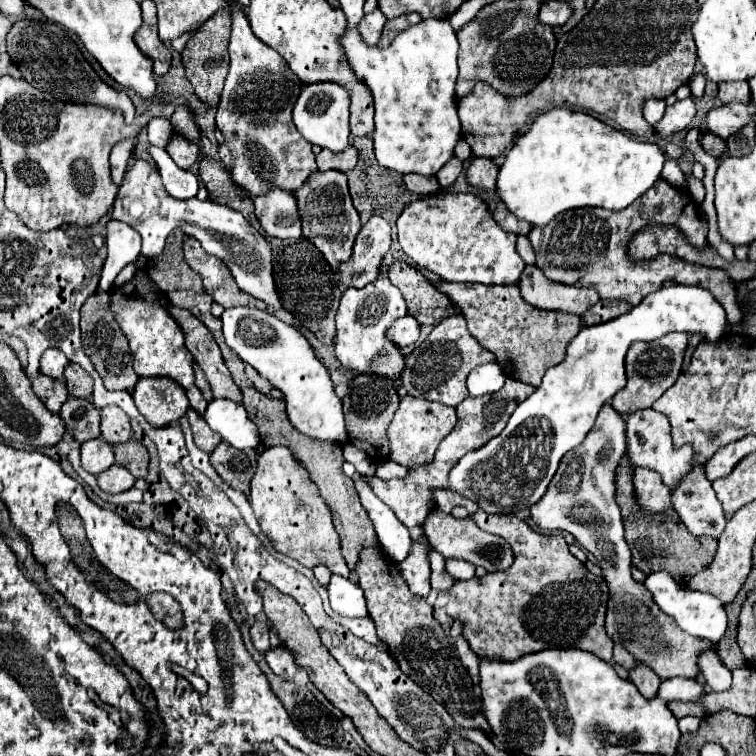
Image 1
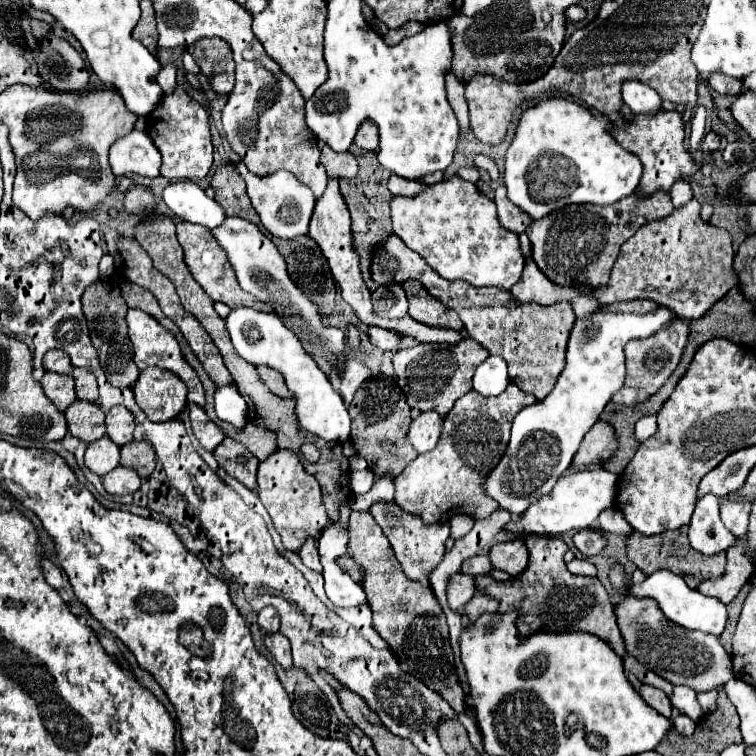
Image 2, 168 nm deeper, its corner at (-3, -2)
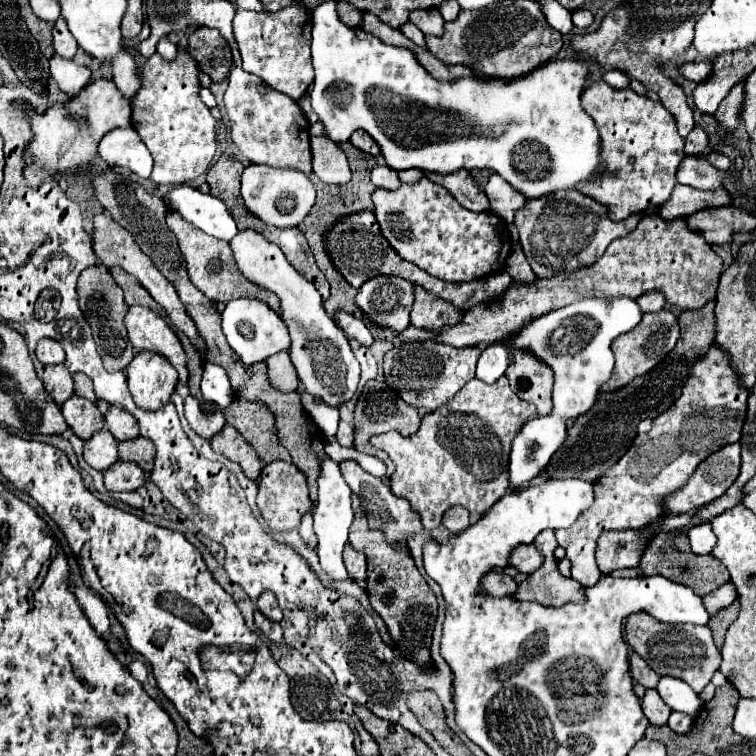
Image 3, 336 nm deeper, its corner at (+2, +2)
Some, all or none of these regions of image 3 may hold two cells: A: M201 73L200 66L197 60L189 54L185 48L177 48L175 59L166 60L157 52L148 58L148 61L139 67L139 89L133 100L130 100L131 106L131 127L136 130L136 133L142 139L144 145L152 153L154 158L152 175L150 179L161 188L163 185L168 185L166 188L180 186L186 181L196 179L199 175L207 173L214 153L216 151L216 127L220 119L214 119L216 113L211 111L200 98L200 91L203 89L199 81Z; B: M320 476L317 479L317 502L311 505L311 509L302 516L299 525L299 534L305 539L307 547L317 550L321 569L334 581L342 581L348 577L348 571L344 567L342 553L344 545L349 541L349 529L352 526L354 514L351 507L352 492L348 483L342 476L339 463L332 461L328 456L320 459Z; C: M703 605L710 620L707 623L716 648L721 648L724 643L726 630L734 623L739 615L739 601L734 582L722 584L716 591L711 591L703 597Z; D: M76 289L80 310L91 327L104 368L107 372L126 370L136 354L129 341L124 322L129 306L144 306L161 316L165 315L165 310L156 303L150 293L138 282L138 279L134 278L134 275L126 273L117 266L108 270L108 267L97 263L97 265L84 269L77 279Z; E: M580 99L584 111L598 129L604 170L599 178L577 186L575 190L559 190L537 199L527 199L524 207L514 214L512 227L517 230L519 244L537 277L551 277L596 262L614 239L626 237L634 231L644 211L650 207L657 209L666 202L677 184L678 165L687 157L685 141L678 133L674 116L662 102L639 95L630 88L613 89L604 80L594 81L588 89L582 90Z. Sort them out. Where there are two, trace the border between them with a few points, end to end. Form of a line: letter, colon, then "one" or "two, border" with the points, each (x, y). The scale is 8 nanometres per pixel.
A: one
B: two, border (314, 503), (312, 510), (312, 528), (316, 535), (316, 545), (314, 548)
C: two, border (736, 600), (723, 609), (710, 617)
D: two, border (109, 269), (111, 277), (123, 292), (124, 302), (128, 306)
E: two, border (575, 190), (599, 202), (606, 212), (616, 220), (622, 220), (636, 213), (642, 214)

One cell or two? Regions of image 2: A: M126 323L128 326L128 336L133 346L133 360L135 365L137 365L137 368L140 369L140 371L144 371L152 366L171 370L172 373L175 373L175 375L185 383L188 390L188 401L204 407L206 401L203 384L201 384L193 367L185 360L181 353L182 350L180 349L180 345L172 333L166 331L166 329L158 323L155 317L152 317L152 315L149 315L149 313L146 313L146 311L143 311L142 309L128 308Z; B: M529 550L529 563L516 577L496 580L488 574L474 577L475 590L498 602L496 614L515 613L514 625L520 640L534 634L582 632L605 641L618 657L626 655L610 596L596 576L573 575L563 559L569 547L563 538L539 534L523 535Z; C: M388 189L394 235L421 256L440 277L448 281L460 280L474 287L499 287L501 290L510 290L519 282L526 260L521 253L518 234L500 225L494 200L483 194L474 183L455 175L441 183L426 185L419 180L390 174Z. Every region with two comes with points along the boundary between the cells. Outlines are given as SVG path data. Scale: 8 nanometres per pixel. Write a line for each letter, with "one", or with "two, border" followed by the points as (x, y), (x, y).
A: one
B: one
C: two, border (428, 186), (412, 196), (391, 196)

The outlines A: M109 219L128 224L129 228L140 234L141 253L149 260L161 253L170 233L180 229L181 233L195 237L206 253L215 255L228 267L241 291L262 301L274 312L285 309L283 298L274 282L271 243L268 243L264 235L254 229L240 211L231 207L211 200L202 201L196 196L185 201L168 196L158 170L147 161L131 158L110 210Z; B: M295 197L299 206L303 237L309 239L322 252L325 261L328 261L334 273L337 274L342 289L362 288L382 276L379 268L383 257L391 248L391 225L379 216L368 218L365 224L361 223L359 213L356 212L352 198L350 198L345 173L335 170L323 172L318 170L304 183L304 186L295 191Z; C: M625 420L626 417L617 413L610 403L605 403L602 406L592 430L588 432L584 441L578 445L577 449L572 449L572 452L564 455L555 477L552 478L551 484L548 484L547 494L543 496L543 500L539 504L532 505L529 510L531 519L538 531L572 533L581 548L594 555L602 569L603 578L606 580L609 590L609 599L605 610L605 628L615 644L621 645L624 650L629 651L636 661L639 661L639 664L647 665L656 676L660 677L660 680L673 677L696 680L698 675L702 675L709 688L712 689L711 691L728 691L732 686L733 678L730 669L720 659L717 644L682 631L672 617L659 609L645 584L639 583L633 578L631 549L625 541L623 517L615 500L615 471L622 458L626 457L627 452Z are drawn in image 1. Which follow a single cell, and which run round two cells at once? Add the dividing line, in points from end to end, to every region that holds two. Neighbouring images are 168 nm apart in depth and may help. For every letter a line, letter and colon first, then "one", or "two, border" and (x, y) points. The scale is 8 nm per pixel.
A: one
B: two, border (363, 224), (355, 236), (351, 254), (338, 268), (337, 274)
C: two, border (716, 650), (705, 650), (698, 657), (697, 665), (701, 674)

